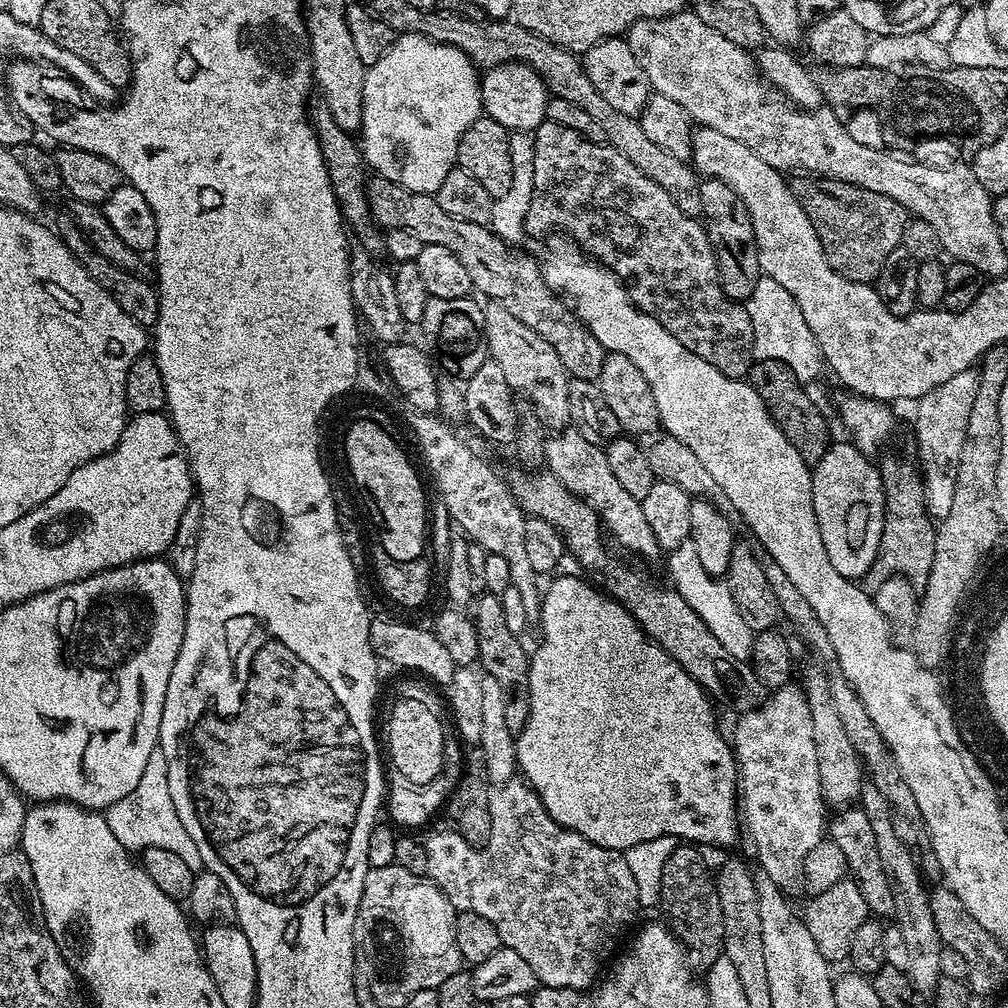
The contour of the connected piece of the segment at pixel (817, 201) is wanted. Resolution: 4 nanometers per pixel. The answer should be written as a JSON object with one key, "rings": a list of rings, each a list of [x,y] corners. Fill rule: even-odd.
{"rings":[[[823,178],[797,180],[800,181],[794,184],[794,191],[797,198],[800,199],[802,210],[806,210],[806,218],[810,218],[810,222],[822,242],[822,250],[826,254],[830,266],[848,280],[859,284],[872,284],[883,270],[886,258],[890,258],[894,249],[901,247],[904,228],[910,219],[909,213],[905,212],[901,204],[894,202],[894,198],[890,198],[886,194],[874,194],[870,190],[847,184],[841,180]]]}

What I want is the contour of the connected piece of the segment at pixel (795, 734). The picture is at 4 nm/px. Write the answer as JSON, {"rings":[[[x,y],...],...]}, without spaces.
{"rings":[[[789,682],[783,688],[775,689],[761,708],[743,713],[737,720],[740,721],[736,724],[736,733],[730,736],[730,743],[736,757],[746,832],[756,843],[756,852],[760,855],[759,867],[770,874],[779,888],[788,890],[796,879],[801,879],[810,850],[814,850],[814,846],[818,846],[826,836],[826,803],[818,774],[814,727],[807,694],[799,683]]]}

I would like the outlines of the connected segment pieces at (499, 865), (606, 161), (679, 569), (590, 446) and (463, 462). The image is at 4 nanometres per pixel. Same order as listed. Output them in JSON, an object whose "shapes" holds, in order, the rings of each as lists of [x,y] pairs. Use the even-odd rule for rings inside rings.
{"shapes":[[[[520,778],[507,780],[505,784],[499,785],[493,791],[490,798],[490,818],[492,819],[490,838],[488,843],[481,848],[467,844],[454,830],[436,832],[429,840],[425,839],[423,846],[426,850],[427,879],[440,887],[446,894],[446,898],[454,901],[460,912],[473,912],[474,914],[482,914],[482,918],[490,918],[490,922],[494,922],[494,930],[498,930],[501,945],[510,950],[518,950],[518,954],[522,954],[522,958],[526,958],[526,962],[530,962],[530,970],[534,970],[537,981],[541,985],[562,986],[563,988],[577,990],[585,990],[584,988],[588,987],[591,989],[601,975],[600,967],[603,966],[604,959],[615,950],[620,935],[635,922],[636,911],[642,908],[642,901],[638,898],[638,882],[634,882],[634,873],[630,870],[630,866],[626,864],[624,852],[615,848],[598,846],[582,834],[562,827],[550,816],[546,806],[542,806],[536,791]],[[456,880],[460,880],[460,897],[458,898],[456,897]]],[[[545,118],[534,133],[534,198],[530,202],[530,210],[526,214],[524,231],[529,237],[544,235],[547,237],[553,230],[575,240],[591,259],[609,268],[615,276],[620,277],[624,281],[632,301],[646,314],[650,314],[650,318],[662,322],[662,326],[666,326],[666,330],[670,330],[670,334],[674,334],[674,338],[678,338],[678,342],[682,342],[682,346],[686,346],[686,350],[698,354],[698,358],[706,358],[706,362],[710,362],[710,366],[714,366],[714,370],[722,370],[722,374],[726,374],[726,378],[742,380],[751,373],[754,363],[752,353],[754,329],[751,325],[750,314],[741,301],[731,300],[722,290],[720,271],[703,223],[697,217],[688,216],[682,210],[678,210],[674,198],[670,198],[670,194],[666,194],[666,190],[662,190],[662,186],[658,186],[658,182],[646,178],[646,174],[642,174],[642,170],[638,170],[638,166],[634,166],[634,162],[630,162],[630,158],[626,158],[611,144],[607,142],[596,144],[592,140],[587,140],[582,134],[578,134],[578,130],[570,130],[570,126],[558,126],[558,122]]],[[[690,542],[671,549],[667,556],[668,572],[672,575],[671,583],[676,591],[682,594],[682,598],[686,598],[686,602],[702,618],[702,622],[710,626],[710,632],[718,638],[718,642],[722,642],[722,646],[735,660],[751,661],[754,633],[750,626],[746,626],[746,618],[742,618],[727,583],[706,572],[705,567],[701,565],[701,559],[698,558],[695,546]]],[[[568,426],[545,439],[544,463],[547,471],[554,473],[558,482],[566,486],[566,490],[587,502],[599,514],[607,535],[611,539],[613,536],[626,551],[633,552],[636,556],[645,556],[648,560],[661,555],[660,543],[658,538],[654,538],[654,530],[650,530],[650,522],[646,522],[646,514],[640,501],[619,484],[618,478],[614,478],[610,471],[608,453],[601,445],[586,442],[586,438],[582,438],[582,434],[578,434],[575,427]]],[[[420,414],[415,417],[412,428],[416,431],[416,440],[420,443],[420,452],[424,455],[424,460],[428,463],[428,468],[432,471],[432,480],[436,483],[436,488],[440,491],[440,500],[444,503],[444,508],[460,523],[460,528],[465,537],[471,543],[478,544],[485,549],[487,554],[498,554],[506,558],[510,566],[510,582],[512,588],[518,590],[522,597],[522,606],[526,609],[529,618],[536,618],[540,615],[540,601],[542,599],[542,584],[539,584],[538,573],[534,566],[530,566],[530,558],[526,554],[526,526],[524,521],[526,513],[514,498],[512,489],[507,479],[496,473],[496,468],[484,456],[479,456],[458,433],[447,419],[436,414]]]]}

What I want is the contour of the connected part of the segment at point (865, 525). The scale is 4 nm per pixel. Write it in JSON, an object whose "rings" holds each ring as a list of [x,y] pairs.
{"rings":[[[845,442],[845,444],[833,443],[826,450],[826,454],[822,454],[822,458],[812,468],[812,501],[814,502],[814,514],[818,518],[818,530],[822,534],[822,546],[826,546],[826,555],[830,557],[830,566],[834,566],[834,570],[838,570],[838,574],[842,574],[842,578],[856,582],[861,578],[867,577],[873,571],[876,564],[876,555],[878,554],[878,546],[882,542],[882,526],[884,525],[884,483],[880,477],[879,467],[873,463],[869,457],[863,454],[856,448],[855,444]]]}

